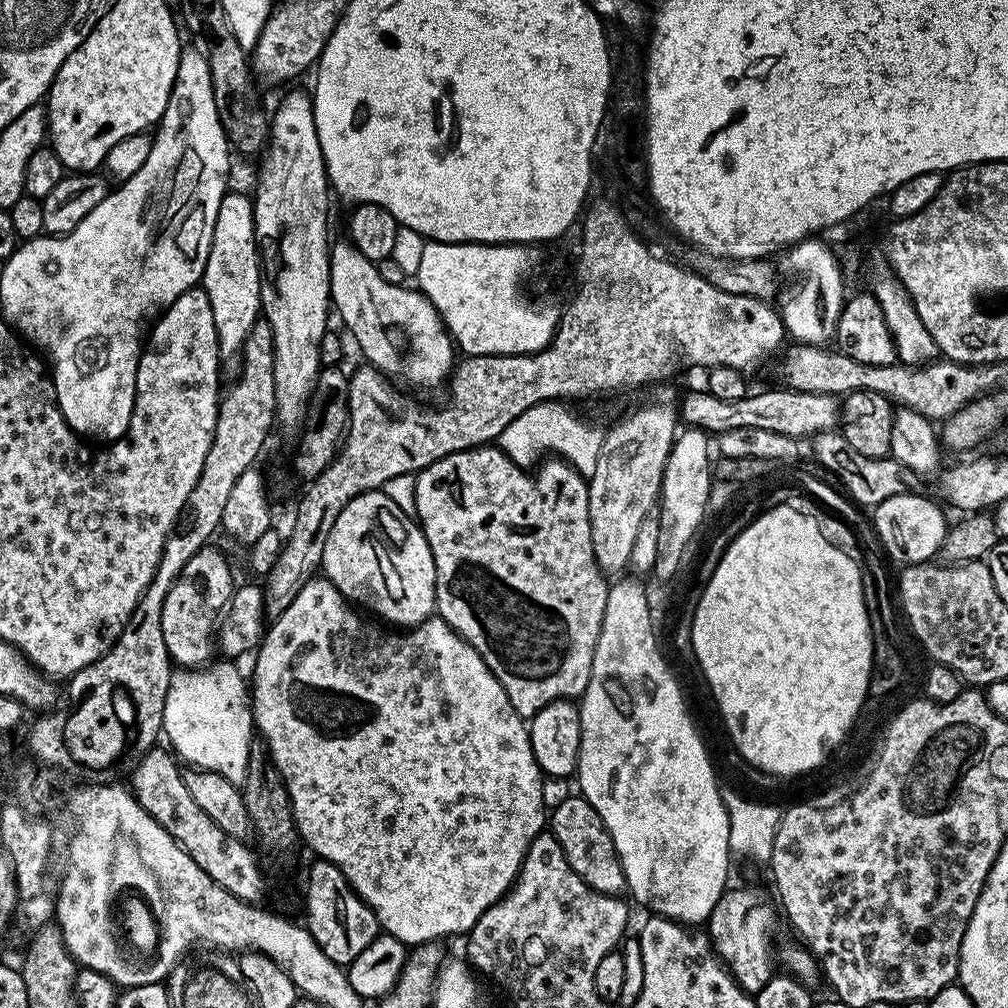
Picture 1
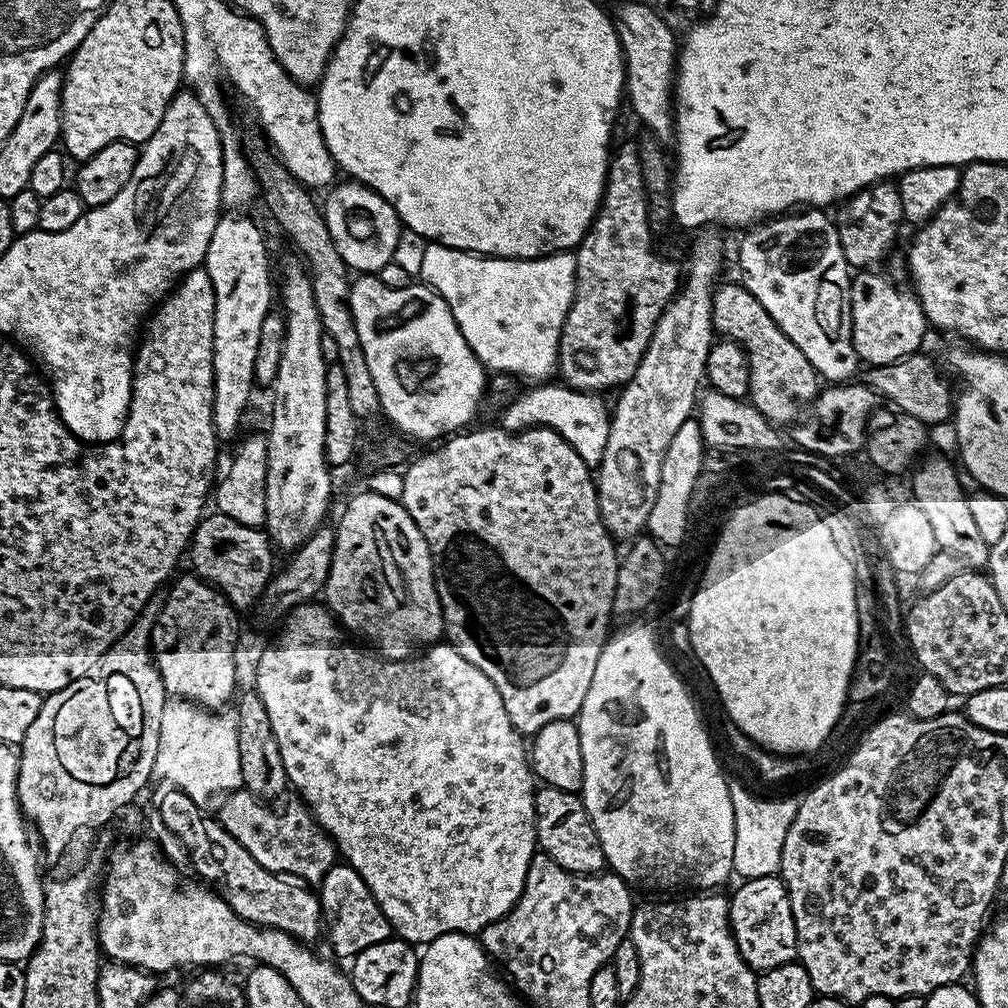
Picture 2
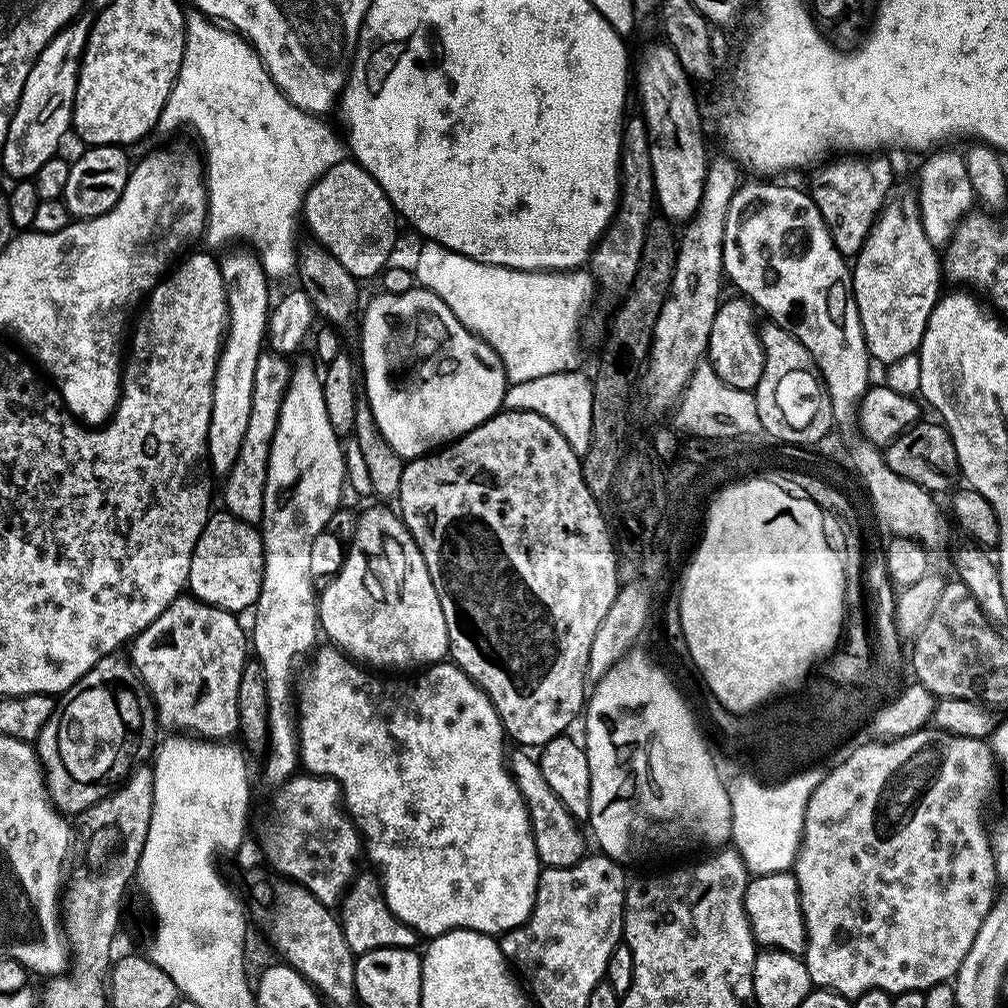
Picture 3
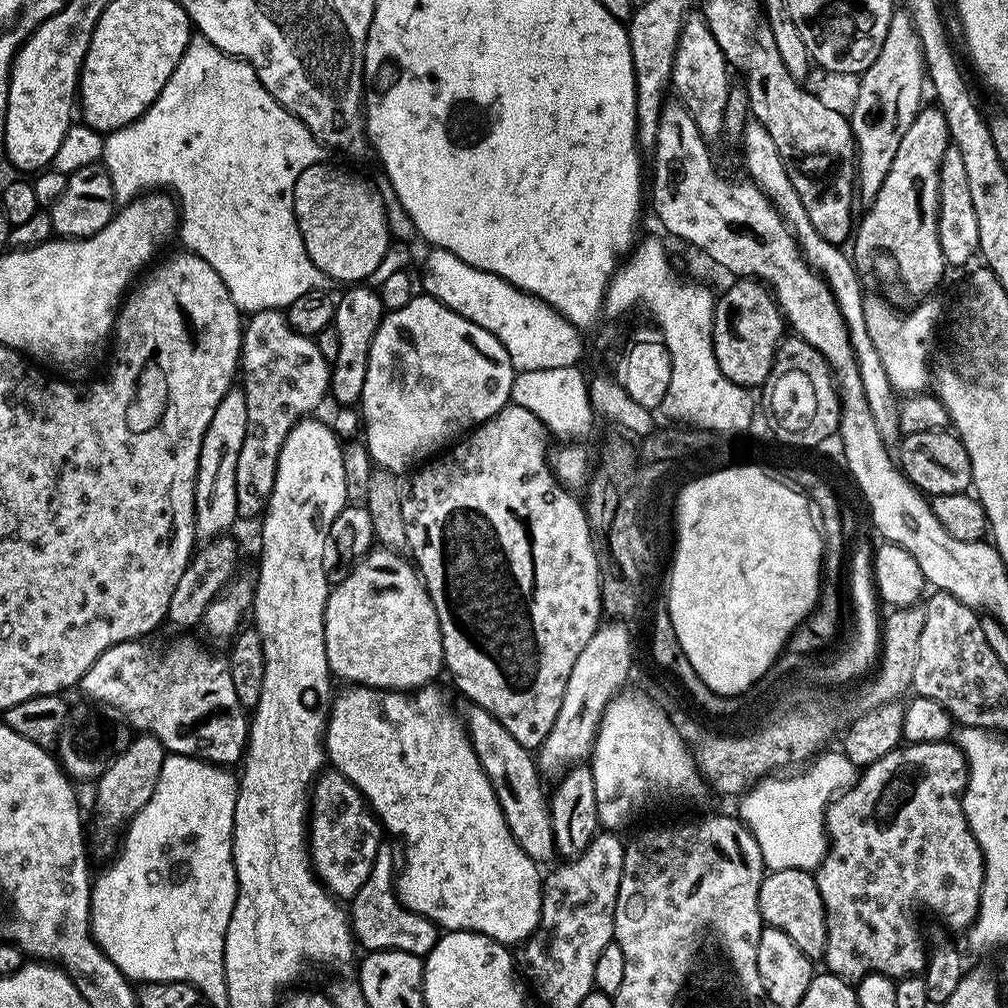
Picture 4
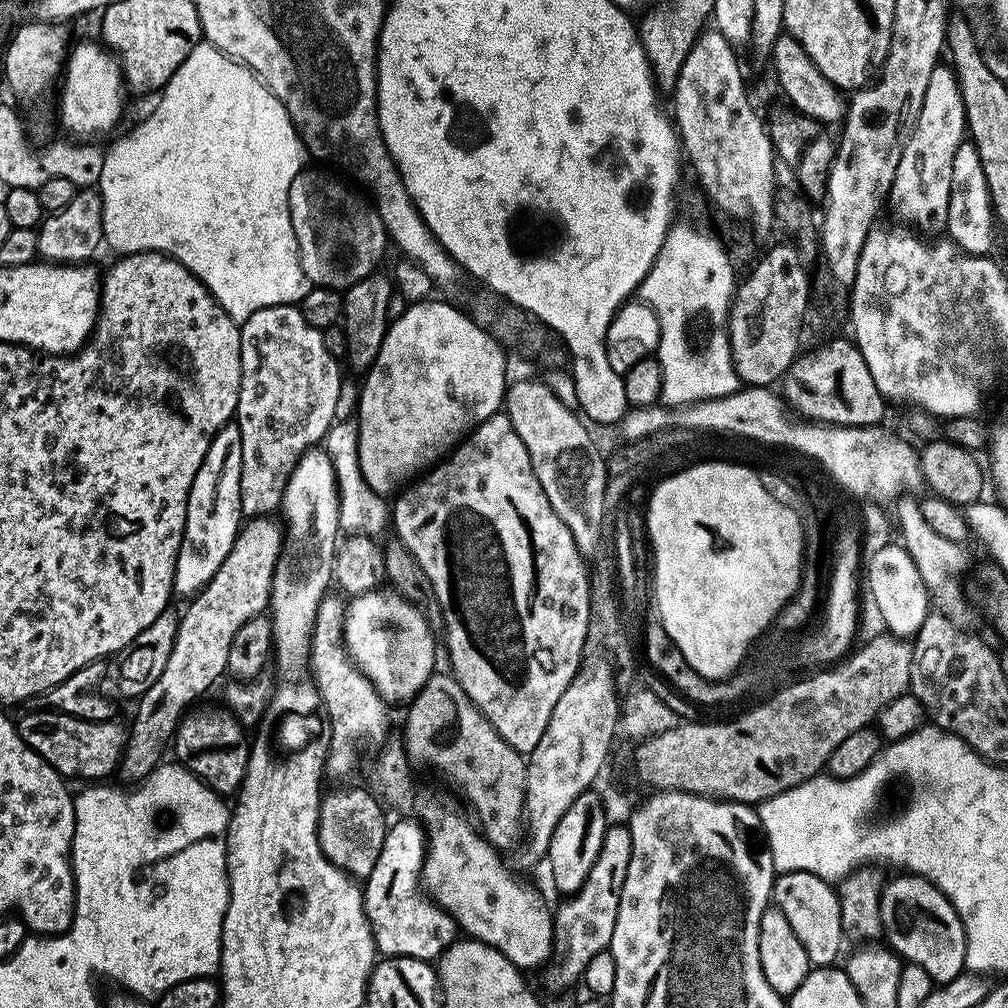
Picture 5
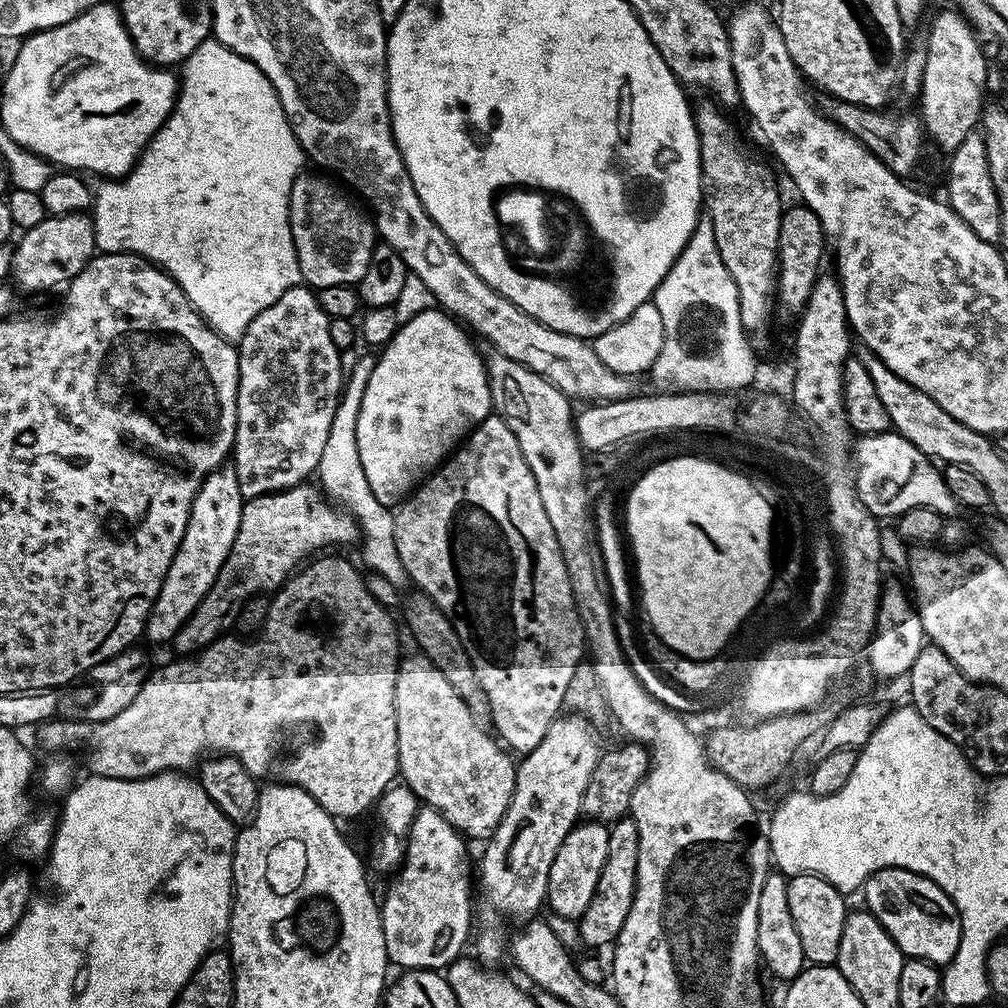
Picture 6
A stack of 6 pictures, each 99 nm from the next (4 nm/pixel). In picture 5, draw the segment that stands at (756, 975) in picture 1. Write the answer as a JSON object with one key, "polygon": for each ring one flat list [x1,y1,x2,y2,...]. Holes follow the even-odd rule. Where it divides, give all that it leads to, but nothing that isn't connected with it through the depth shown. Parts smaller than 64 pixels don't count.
{"polygon":[[782,872,773,879,771,903,782,914,786,914,786,922,794,929,798,942,802,942,802,950,806,950,809,965,817,968,826,968,837,963,840,956,840,947,846,944,846,937,842,930,842,910,837,889,829,881,818,878,809,872]]}

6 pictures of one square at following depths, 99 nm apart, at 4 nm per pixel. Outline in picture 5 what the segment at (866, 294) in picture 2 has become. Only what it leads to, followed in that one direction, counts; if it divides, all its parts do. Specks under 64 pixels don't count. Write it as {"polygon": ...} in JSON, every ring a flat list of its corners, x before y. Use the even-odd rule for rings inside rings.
{"polygon":[[941,62,930,74,926,98,922,98,922,110,918,110,918,122,914,122,914,130,908,135,892,183,890,202,892,200,893,210,904,219,901,221,905,225,924,234,945,231,950,210,954,154,958,146,965,144,967,130,966,106,962,102,959,82,952,68]]}

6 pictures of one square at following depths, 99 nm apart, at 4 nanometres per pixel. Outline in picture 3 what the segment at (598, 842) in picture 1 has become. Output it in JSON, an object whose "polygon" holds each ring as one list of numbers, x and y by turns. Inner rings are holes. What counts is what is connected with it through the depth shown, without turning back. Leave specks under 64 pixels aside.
{"polygon":[[516,750,520,752,511,753,510,756,510,771,512,773,512,780,518,786,518,790,524,799,524,805,528,808,528,817,532,823,532,833,534,834,534,846,538,850,538,858,541,865,549,868,569,868,574,862,574,855,572,856,572,839,576,836,576,828,578,828,578,821,566,810,566,806,562,806,562,802,558,798,558,794,554,794,554,790,550,790,550,782,546,782,546,778,542,778,542,770,539,763,535,759,532,760,527,751]]}

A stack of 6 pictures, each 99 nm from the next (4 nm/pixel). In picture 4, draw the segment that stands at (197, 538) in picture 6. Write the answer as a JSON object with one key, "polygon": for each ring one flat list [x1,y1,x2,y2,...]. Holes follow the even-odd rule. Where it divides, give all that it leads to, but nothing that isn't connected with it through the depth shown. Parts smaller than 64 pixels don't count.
{"polygon":[[230,390,218,402,210,426,202,438,202,450,198,458,196,475,196,534,201,541,223,536,228,527,238,520,236,515,236,487,234,474,238,470,238,453,242,450,242,438,246,438,246,398,243,391]]}

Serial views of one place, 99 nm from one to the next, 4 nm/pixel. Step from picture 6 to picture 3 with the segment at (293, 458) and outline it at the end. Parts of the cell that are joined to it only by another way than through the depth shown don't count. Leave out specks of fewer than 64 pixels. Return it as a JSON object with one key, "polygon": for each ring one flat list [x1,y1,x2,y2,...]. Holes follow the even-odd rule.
{"polygon":[[264,350,260,353,258,366,254,369,254,395,250,398,250,419,246,434,242,438,242,450,238,450,238,458,223,481,223,511,255,526,264,519,264,491,272,439,278,426,278,414,288,389,288,380,292,377,293,365,288,363,289,361,278,352]]}

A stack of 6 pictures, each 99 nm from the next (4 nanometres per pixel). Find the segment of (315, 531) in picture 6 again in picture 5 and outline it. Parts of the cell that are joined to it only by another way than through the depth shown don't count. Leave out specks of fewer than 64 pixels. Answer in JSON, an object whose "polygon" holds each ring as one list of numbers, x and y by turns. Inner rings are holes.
{"polygon":[[271,515,249,519,236,536,226,562,218,566,214,578,187,601,188,609,180,614,174,650,166,661,162,678,139,697,136,717,126,736,124,755,120,757,118,776,142,782,165,759,164,747,175,737,187,704,192,704,220,675,228,672,230,642,246,618,261,615,272,599,274,572,286,535]]}

